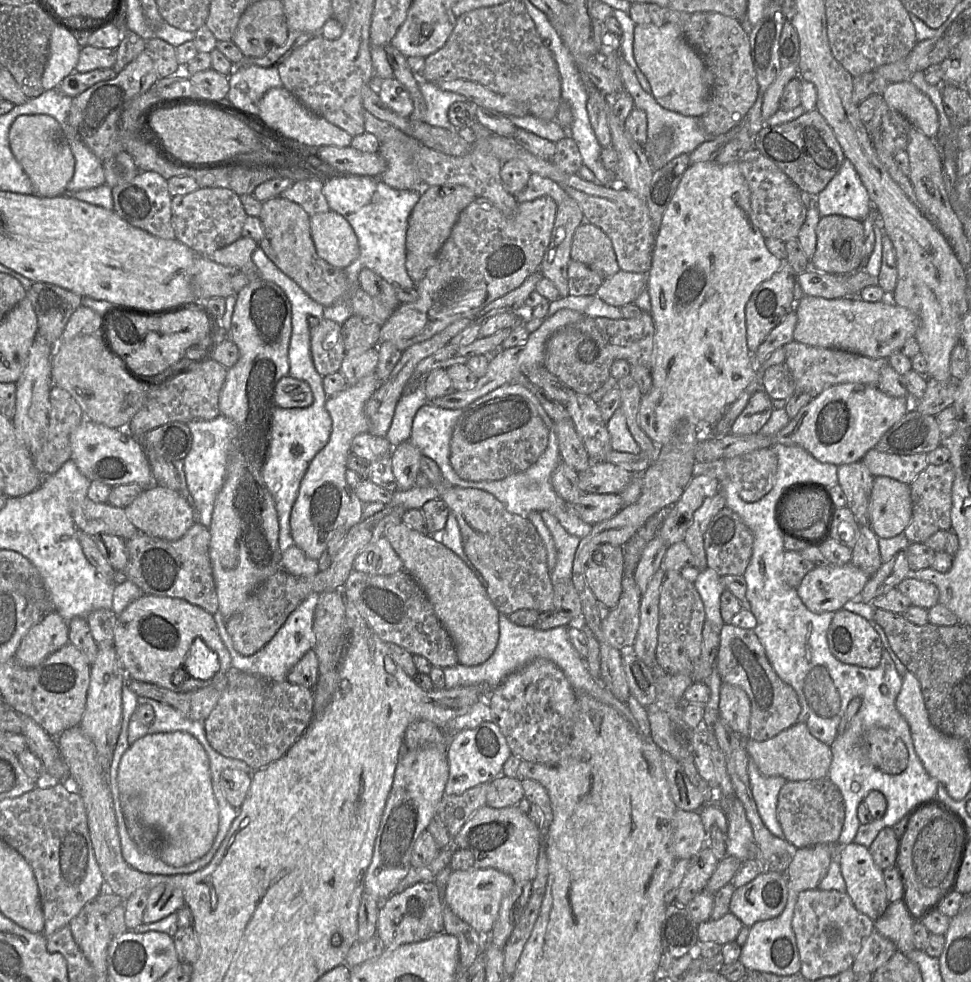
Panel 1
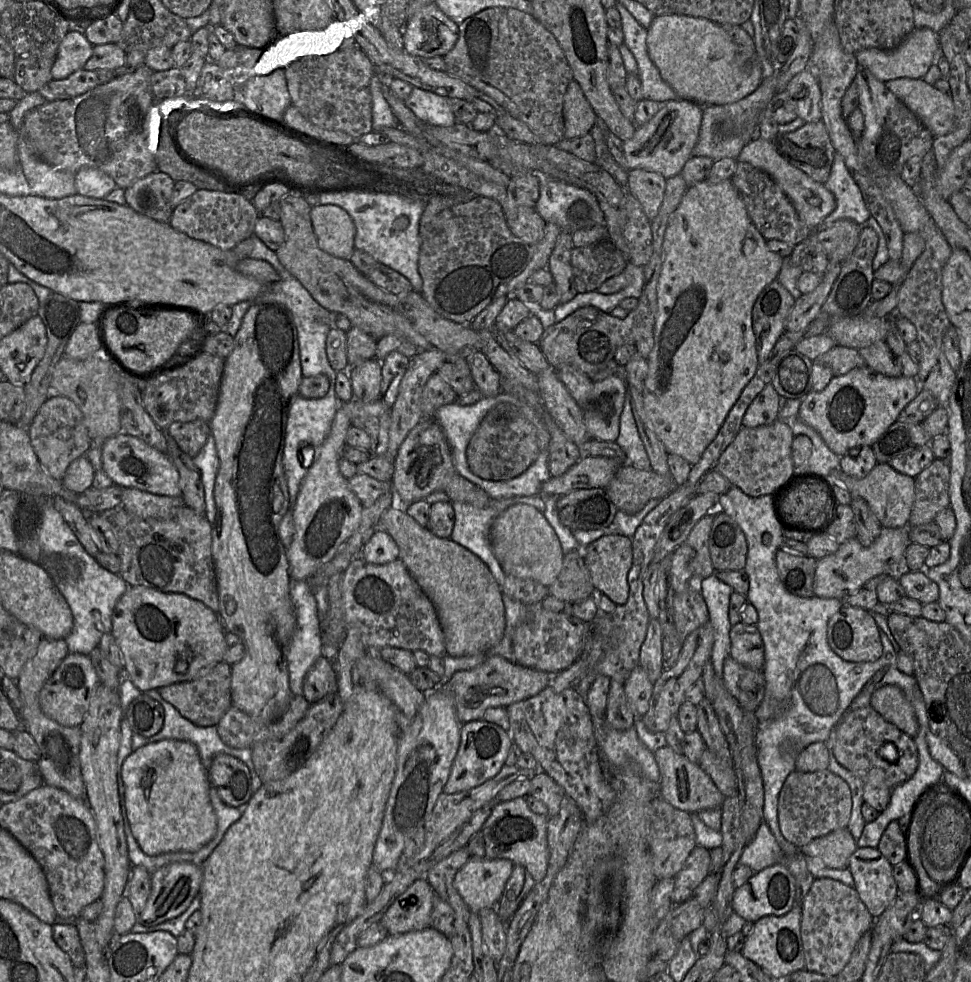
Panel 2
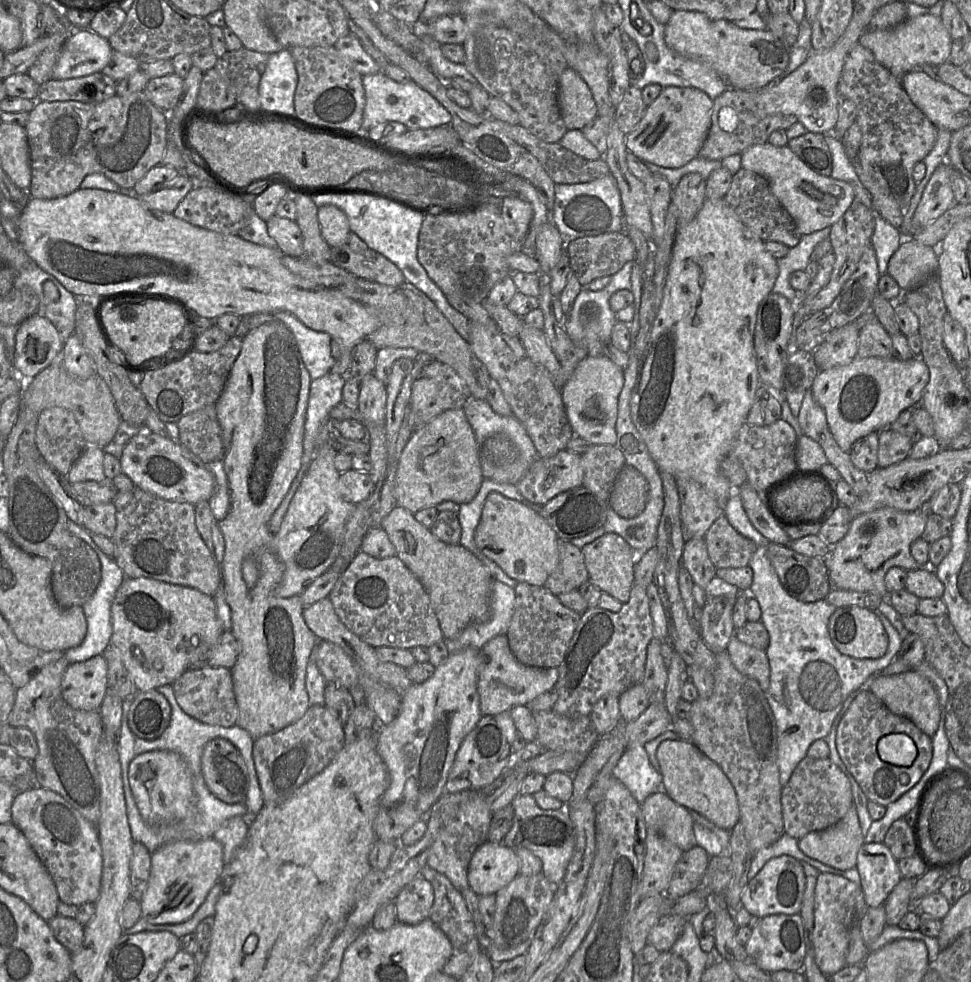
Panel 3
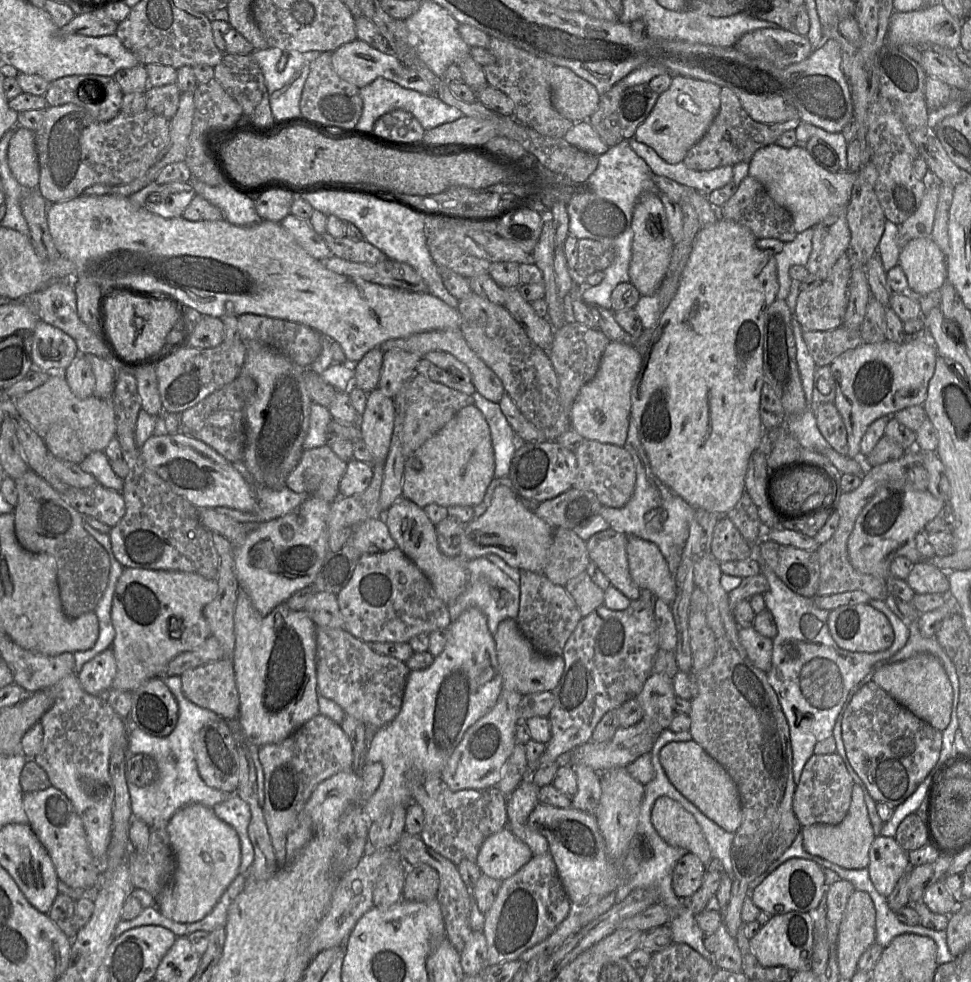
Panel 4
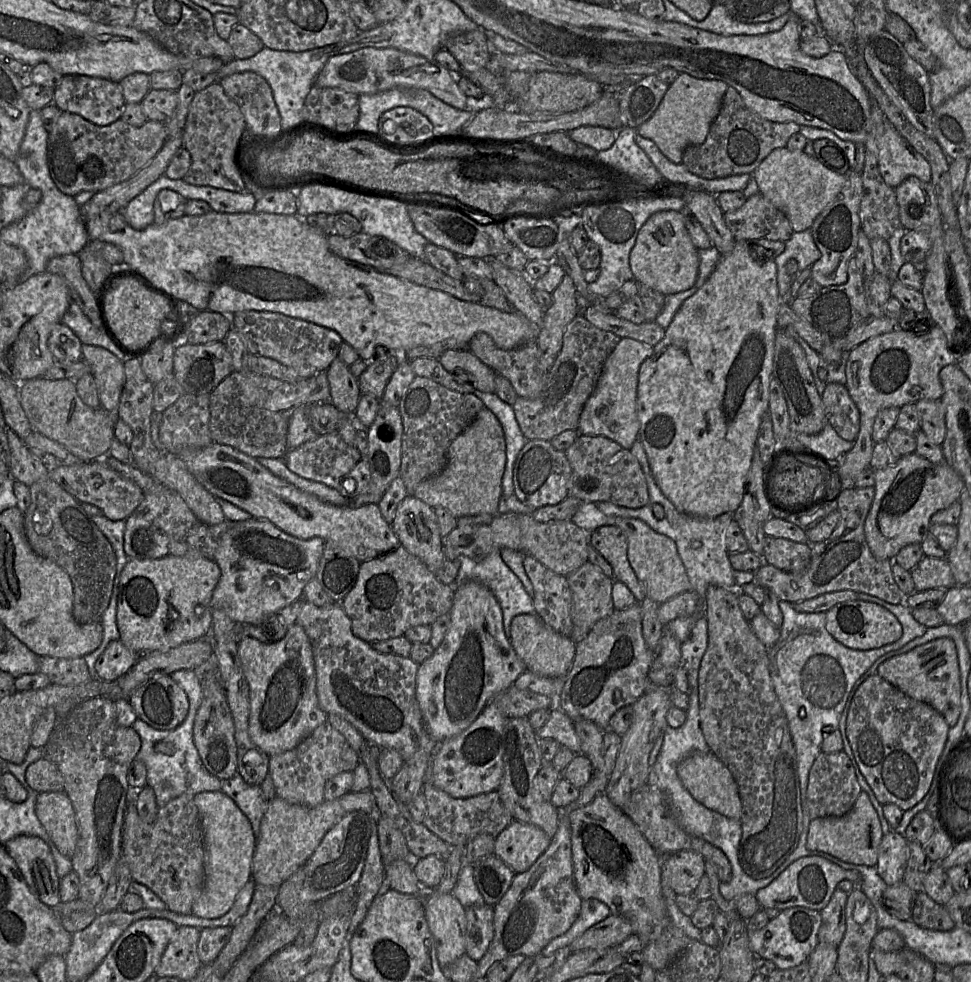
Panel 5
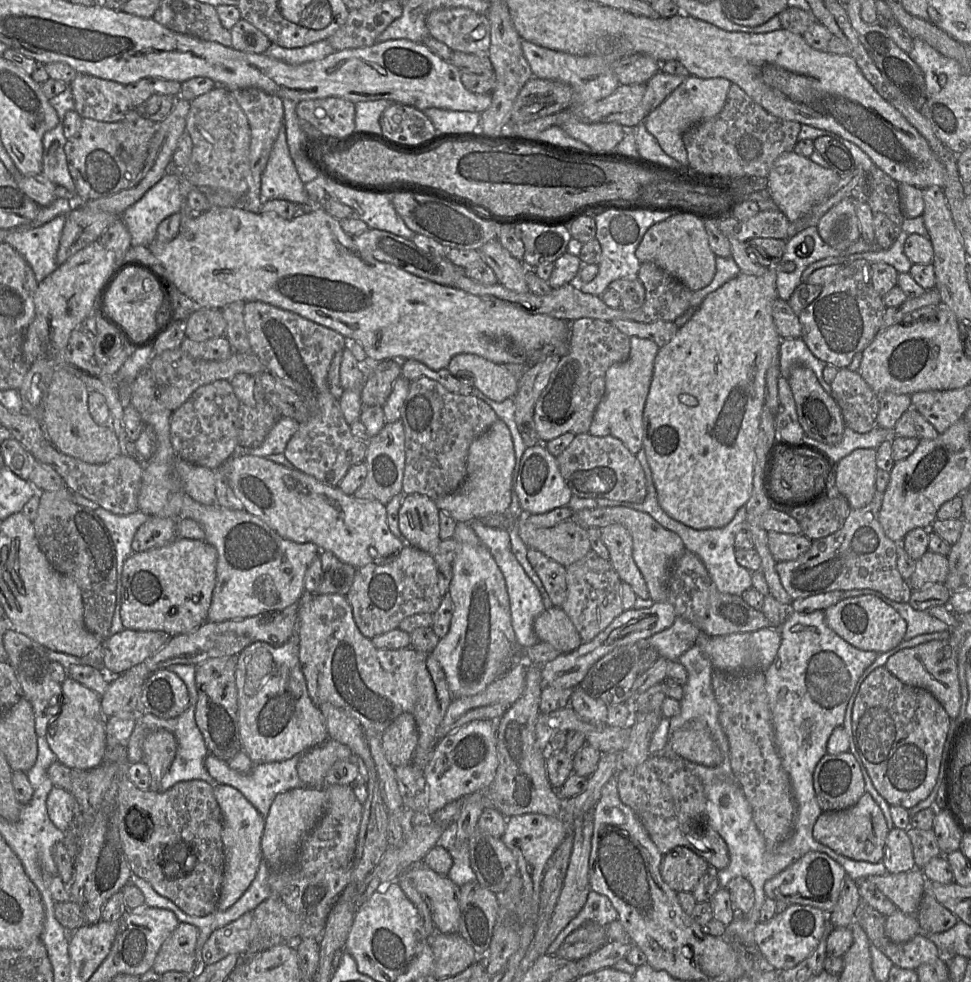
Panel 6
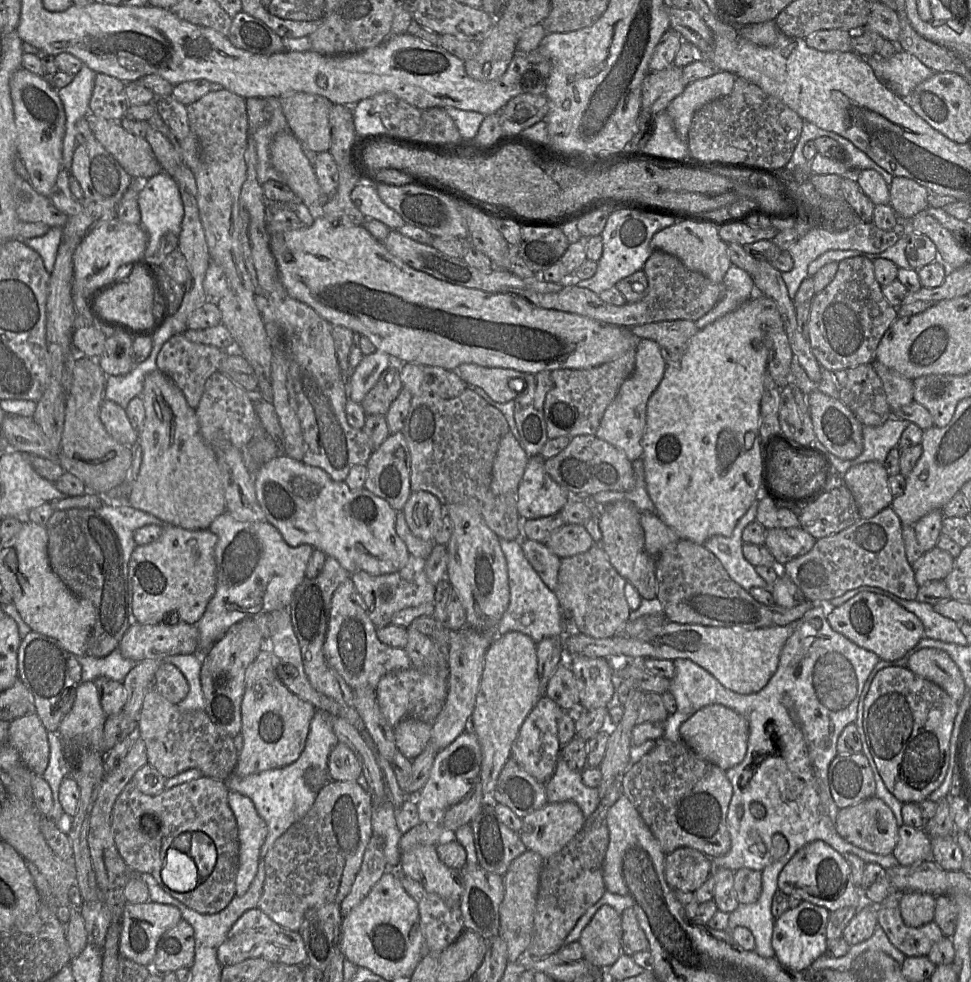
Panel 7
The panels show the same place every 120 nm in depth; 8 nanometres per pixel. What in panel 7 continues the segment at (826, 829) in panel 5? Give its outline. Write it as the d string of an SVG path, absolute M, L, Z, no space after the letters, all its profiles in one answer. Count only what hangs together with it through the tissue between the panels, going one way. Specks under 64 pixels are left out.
M872 796L855 805L839 810L836 831L847 842L868 852L891 854L898 841L898 825L892 810L878 797Z

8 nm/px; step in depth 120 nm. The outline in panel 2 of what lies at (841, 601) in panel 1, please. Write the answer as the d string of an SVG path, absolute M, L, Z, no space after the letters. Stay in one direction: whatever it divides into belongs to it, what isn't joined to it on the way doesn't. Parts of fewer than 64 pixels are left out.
M882 528L880 536L869 547L864 547L856 537L852 538L842 543L836 553L818 560L813 586L815 596L844 600L881 574L899 580L910 572L906 559L906 550L911 544L910 528Z

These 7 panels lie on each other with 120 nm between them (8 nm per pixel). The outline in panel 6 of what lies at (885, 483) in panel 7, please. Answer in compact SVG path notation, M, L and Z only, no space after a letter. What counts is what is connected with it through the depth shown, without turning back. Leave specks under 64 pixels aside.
M876 449L852 451L837 463L834 491L843 496L851 509L867 506L876 493Z

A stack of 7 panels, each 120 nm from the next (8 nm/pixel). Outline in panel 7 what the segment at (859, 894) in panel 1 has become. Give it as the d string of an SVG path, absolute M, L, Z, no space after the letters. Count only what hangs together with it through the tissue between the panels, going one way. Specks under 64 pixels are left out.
M902 825L898 828L898 841L892 851L899 865L909 866L930 859L932 839L923 828Z

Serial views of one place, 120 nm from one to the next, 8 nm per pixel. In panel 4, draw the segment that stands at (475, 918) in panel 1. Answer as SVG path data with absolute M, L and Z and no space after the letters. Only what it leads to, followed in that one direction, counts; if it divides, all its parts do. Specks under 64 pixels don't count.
M506 826L483 842L475 862L482 874L502 882L517 873L532 857L530 848Z

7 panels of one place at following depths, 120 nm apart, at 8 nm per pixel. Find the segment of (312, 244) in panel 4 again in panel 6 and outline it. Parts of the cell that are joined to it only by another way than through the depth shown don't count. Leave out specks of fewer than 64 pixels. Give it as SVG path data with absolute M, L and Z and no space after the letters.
M369 229L353 236L353 243L365 256L370 256L380 262L392 264L414 276L441 285L454 287L455 282L464 275L464 269L456 267L445 257L434 256L418 248L412 240L386 231Z

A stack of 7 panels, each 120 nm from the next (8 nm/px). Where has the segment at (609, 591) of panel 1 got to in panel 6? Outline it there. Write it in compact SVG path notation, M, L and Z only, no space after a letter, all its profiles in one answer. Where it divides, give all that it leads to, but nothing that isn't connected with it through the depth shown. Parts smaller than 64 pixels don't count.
M610 524L599 529L601 540L609 552L609 561L621 581L629 584L639 598L650 599L646 582L633 559L630 532L621 524Z

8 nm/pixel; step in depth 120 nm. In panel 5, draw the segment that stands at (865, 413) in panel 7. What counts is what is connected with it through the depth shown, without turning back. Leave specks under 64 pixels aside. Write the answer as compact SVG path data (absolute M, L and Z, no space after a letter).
M829 383L821 395L827 423L847 441L854 441L860 428L859 410L844 384Z

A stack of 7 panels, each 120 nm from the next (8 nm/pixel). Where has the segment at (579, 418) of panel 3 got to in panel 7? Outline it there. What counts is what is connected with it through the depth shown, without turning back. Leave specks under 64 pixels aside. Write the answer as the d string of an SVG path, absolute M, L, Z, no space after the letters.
M640 339L636 347L635 368L623 382L616 397L606 408L595 436L622 450L633 462L642 458L642 438L646 428L647 403L660 384L667 364L659 345L651 339Z

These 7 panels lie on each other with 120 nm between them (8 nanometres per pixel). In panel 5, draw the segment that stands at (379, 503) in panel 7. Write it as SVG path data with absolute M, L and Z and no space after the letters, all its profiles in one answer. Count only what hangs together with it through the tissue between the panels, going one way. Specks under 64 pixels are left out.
M216 442L197 449L175 454L184 461L195 479L215 498L222 498L250 513L257 519L268 519L278 529L296 538L322 538L336 545L359 562L389 553L400 546L399 539L383 518L377 504L360 507L336 506L321 501L315 495L274 475L256 458Z

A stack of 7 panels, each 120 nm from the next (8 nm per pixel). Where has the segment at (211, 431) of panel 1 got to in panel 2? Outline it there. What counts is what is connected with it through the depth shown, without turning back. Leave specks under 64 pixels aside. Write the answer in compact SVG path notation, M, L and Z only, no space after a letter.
M212 434L208 437L201 451L193 458L199 469L205 494L205 517L212 524L216 517L214 496L215 480L219 469L219 458Z

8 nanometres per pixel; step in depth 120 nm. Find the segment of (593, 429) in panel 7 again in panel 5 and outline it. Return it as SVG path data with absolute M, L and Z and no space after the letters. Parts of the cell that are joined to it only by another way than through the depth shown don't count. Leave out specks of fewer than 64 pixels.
M578 314L566 327L561 351L548 373L546 384L536 398L519 397L512 405L519 427L529 440L548 440L565 430L577 430L583 406L597 384L607 357L621 340L601 330Z

